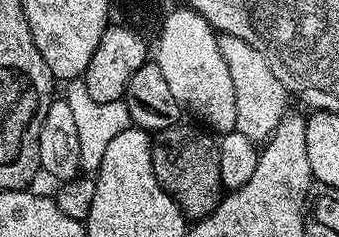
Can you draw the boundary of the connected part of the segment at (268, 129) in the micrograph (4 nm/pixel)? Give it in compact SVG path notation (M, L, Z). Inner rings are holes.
M219 34L219 47L221 56L225 56L225 64L229 64L229 76L233 76L233 88L237 96L237 124L235 130L241 136L249 136L252 142L259 144L271 137L277 128L277 124L288 113L289 95L287 89L273 76L273 68L245 40L237 40L237 36Z

